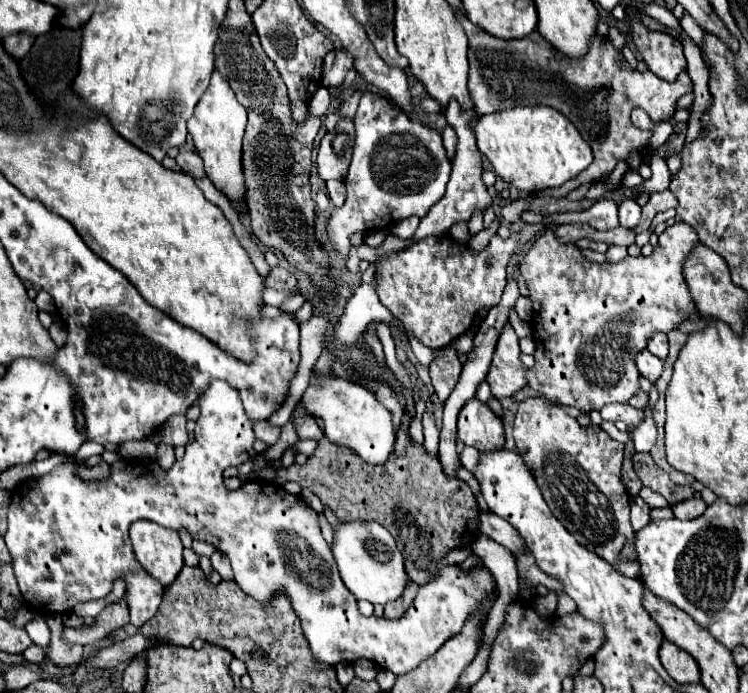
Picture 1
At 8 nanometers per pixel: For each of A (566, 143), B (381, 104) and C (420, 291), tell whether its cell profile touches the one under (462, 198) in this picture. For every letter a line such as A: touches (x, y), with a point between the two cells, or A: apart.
A: touches (476, 143)
B: touches (444, 192)
C: touches (430, 235)

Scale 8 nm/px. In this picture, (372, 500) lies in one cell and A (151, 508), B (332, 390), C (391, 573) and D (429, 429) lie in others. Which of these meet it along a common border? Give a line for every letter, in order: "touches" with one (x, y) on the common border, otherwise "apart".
A: touches (428, 582)
B: touches (357, 454)
C: touches (390, 535)
D: touches (428, 452)

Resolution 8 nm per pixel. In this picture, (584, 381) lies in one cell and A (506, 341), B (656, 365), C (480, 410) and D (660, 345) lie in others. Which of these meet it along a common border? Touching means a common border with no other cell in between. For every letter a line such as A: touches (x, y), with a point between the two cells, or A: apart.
A: touches (525, 376)
B: touches (635, 361)
C: apart
D: touches (653, 335)

